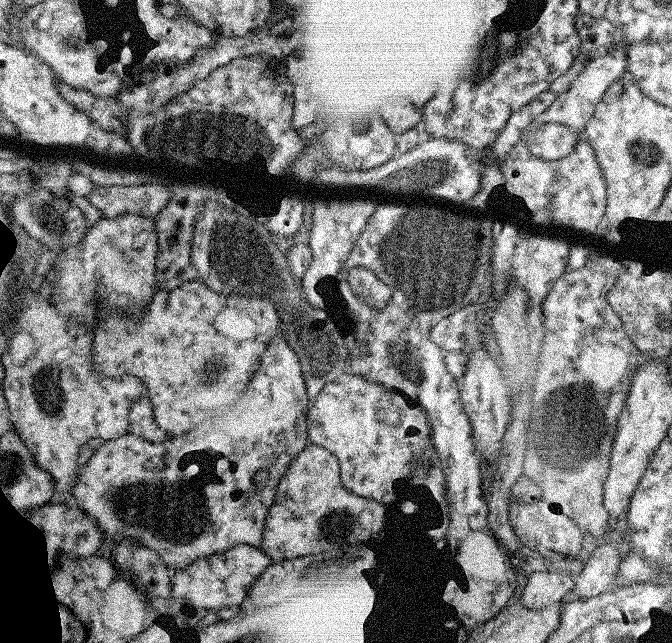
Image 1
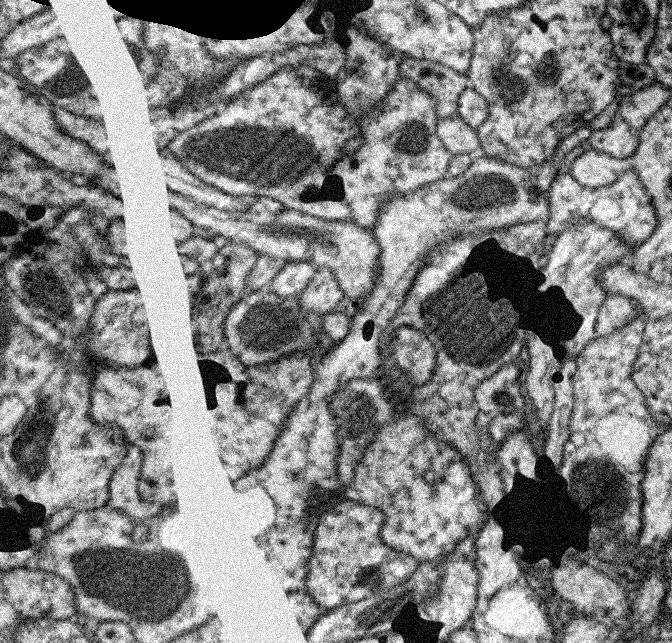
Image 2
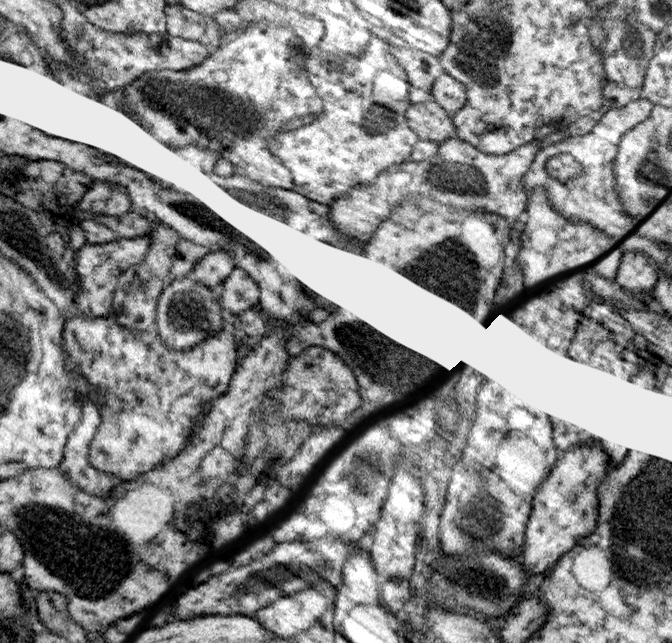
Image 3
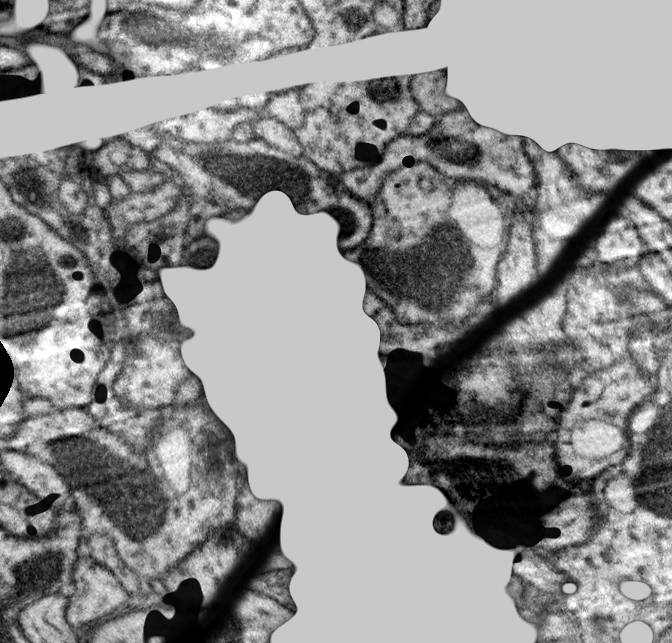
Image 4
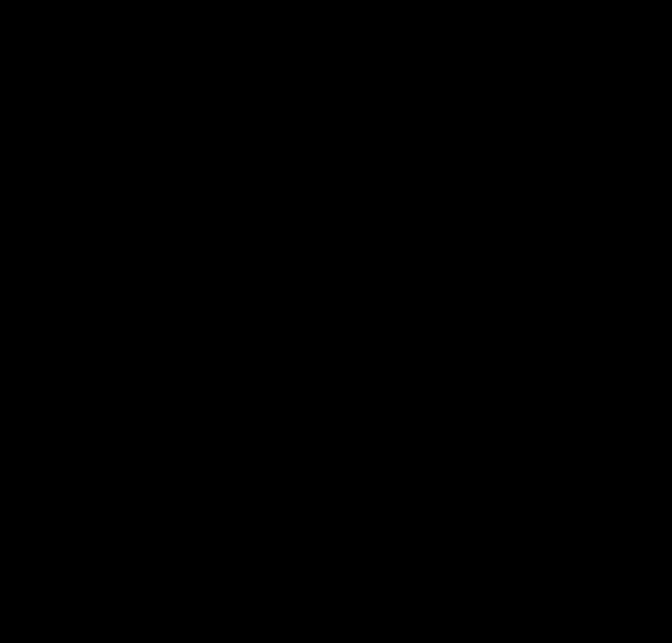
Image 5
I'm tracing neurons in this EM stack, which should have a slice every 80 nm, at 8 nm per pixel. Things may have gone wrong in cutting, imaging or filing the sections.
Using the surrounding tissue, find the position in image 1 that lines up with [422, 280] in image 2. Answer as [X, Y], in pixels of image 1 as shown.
[378, 216]

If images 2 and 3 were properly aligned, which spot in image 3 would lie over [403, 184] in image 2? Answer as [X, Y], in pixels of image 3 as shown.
[359, 163]

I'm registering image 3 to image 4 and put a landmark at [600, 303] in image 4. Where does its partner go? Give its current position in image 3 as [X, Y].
[613, 329]

